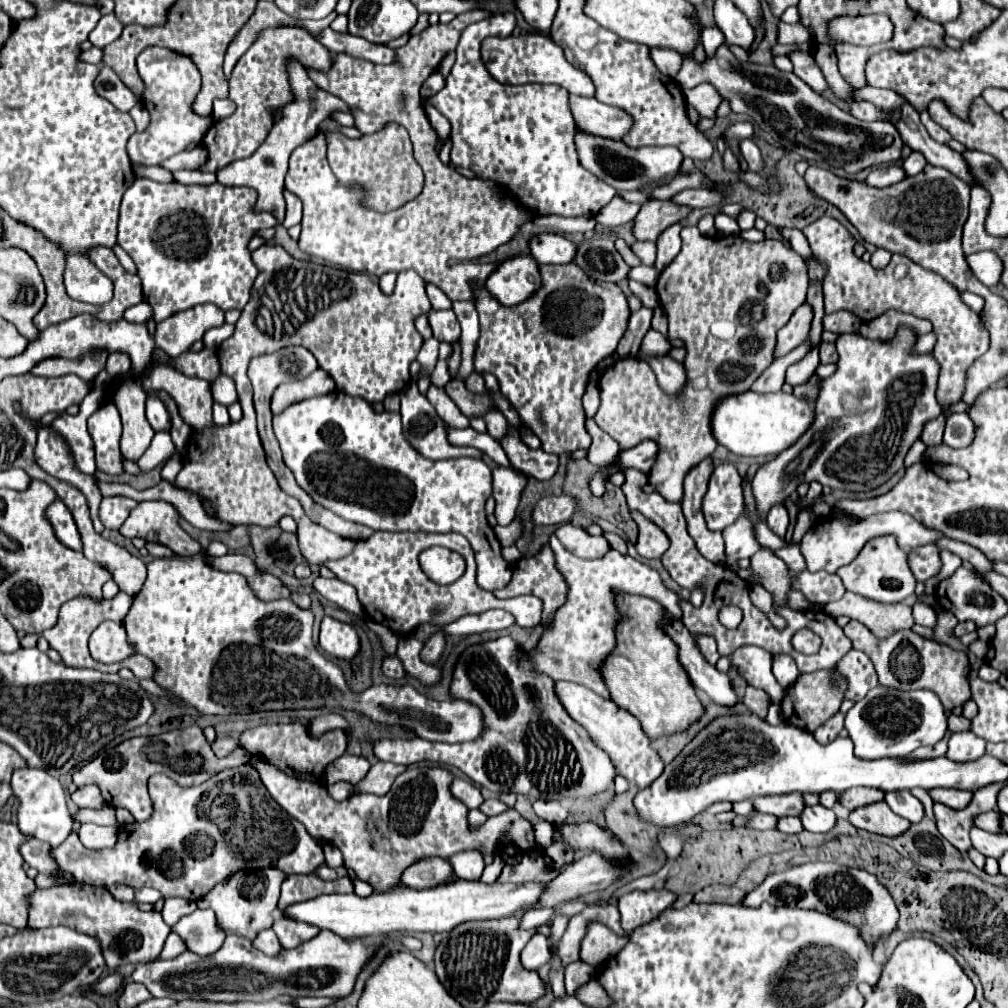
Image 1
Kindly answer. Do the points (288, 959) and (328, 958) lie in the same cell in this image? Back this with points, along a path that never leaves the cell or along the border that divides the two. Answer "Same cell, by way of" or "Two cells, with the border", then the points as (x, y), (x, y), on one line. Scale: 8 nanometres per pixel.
Same cell, by way of (308, 959)

